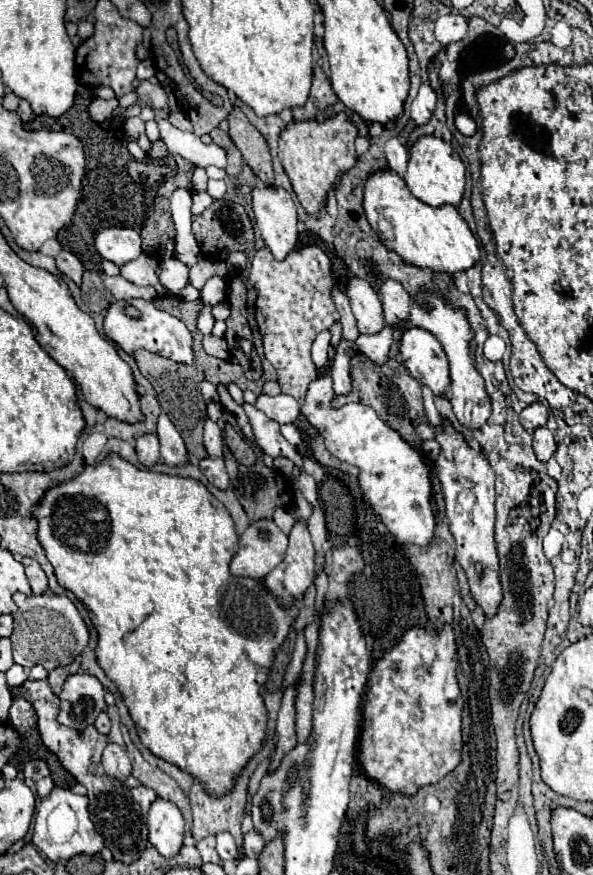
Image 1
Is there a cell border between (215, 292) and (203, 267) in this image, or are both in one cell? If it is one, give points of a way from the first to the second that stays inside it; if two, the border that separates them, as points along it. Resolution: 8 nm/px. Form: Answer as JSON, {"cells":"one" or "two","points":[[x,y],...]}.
{"cells":"two","points":[[200,291],[203,289],[203,286],[207,283],[207,280],[209,280],[209,278],[212,278],[213,276],[219,276],[219,278],[224,279]]}

